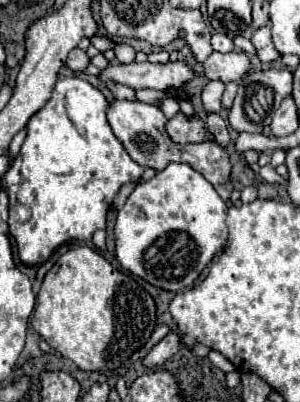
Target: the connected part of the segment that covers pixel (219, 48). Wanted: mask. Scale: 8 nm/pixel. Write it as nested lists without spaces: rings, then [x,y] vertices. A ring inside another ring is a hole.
[[[214,34],[212,36],[212,48],[216,52],[232,52],[234,50],[234,42],[226,34]]]

